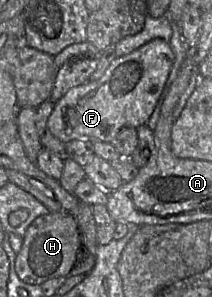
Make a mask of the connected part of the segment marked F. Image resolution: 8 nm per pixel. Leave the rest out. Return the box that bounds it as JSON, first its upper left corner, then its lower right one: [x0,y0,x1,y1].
[47,39,175,144]

